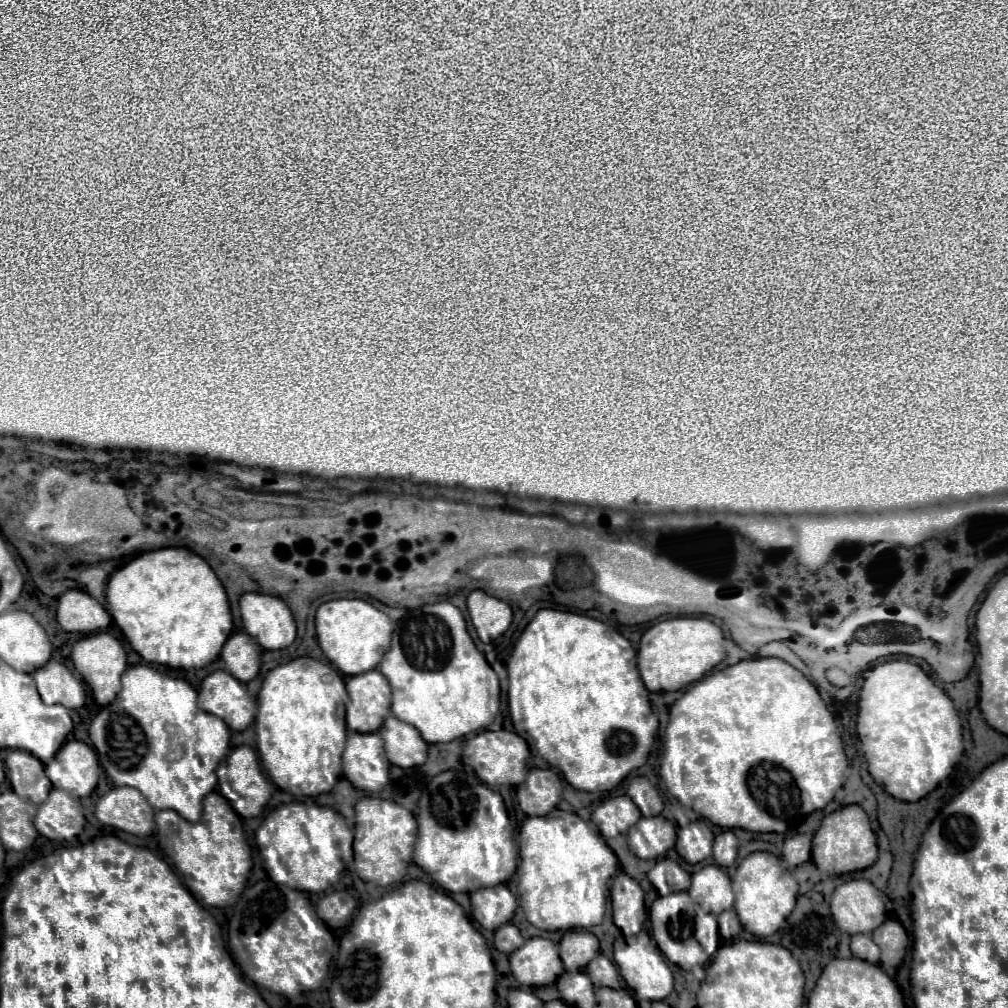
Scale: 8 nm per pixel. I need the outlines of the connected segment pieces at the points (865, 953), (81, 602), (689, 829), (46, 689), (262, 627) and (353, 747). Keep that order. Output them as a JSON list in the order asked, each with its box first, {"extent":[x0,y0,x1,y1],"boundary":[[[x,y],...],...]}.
[{"extent":[851,934,879,964],"boundary":[[[855,934],[851,938],[851,952],[855,958],[877,964],[879,962],[879,946],[871,940],[869,934]]]},{"extent":[57,590,111,634],"boundary":[[[67,590],[59,596],[57,622],[65,632],[91,634],[111,624],[107,610],[83,590]]]},{"extent":[675,820,713,864],"boundary":[[[703,820],[691,822],[689,826],[685,826],[677,832],[675,850],[687,864],[697,864],[697,862],[709,858],[711,846],[713,846],[713,832],[707,826],[707,822],[703,822]]]},{"extent":[33,660,85,708],"boundary":[[[49,660],[33,676],[45,704],[63,704],[65,708],[81,708],[85,704],[83,684],[67,666]]]},{"extent":[239,594,295,650],"boundary":[[[243,594],[239,600],[243,628],[265,650],[281,650],[295,640],[295,620],[281,598],[267,594]]]},{"extent":[343,732,389,792],"boundary":[[[349,732],[343,752],[343,774],[359,790],[379,792],[389,782],[389,762],[377,732]]]}]

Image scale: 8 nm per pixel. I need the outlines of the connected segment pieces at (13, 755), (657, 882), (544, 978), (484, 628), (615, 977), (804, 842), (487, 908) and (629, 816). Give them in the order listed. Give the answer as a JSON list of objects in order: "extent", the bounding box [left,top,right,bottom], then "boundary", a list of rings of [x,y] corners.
[{"extent":[5,750,51,806],"boundary":[[[11,750],[5,758],[5,766],[15,794],[35,806],[47,800],[51,782],[43,772],[43,764],[33,754],[27,754],[25,750]]]},{"extent":[647,858,689,896],"boundary":[[[671,858],[659,860],[647,874],[649,882],[657,888],[659,896],[685,892],[689,888],[689,874]]]},{"extent":[509,938,563,988],"boundary":[[[529,938],[509,956],[509,962],[515,980],[533,988],[549,986],[563,974],[559,948],[547,938]]]},{"extent":[467,590,513,644],"boundary":[[[475,590],[469,594],[467,608],[469,608],[471,622],[481,638],[481,642],[485,642],[485,644],[499,638],[513,620],[511,608],[503,600],[493,598],[493,596],[485,594],[483,590]]]},{"extent":[587,954,621,988],"boundary":[[[599,954],[595,960],[587,964],[587,974],[593,980],[595,988],[609,986],[609,988],[621,988],[621,976],[611,960],[607,960],[603,954]]]},{"extent":[783,834,811,866],"boundary":[[[793,834],[783,844],[783,860],[789,866],[799,866],[811,858],[811,836]]]},{"extent":[471,884,517,930],"boundary":[[[499,884],[493,888],[481,888],[473,892],[471,906],[473,906],[473,918],[485,930],[497,930],[499,926],[511,922],[513,912],[517,908],[517,898],[507,886]]]},{"extent":[591,796,641,838],"boundary":[[[617,796],[597,806],[591,816],[591,822],[599,828],[599,832],[605,838],[613,838],[613,836],[625,834],[639,818],[641,818],[641,812],[633,804],[633,800],[629,796]]]}]

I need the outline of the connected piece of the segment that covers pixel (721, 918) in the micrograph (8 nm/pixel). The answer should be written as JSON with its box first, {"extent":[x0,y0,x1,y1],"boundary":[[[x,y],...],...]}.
{"extent":[717,910,741,940],"boundary":[[[725,910],[723,914],[719,914],[717,922],[719,922],[719,934],[725,940],[731,940],[733,936],[737,936],[741,932],[741,922],[733,910]]]}

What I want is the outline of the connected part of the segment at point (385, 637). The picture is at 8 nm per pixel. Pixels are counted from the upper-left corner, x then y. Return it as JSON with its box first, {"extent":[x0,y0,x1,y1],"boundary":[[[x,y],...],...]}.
{"extent":[315,600,393,676],"boundary":[[[331,600],[321,604],[315,616],[315,628],[323,654],[339,672],[349,676],[375,670],[383,654],[391,648],[393,622],[365,600]]]}

